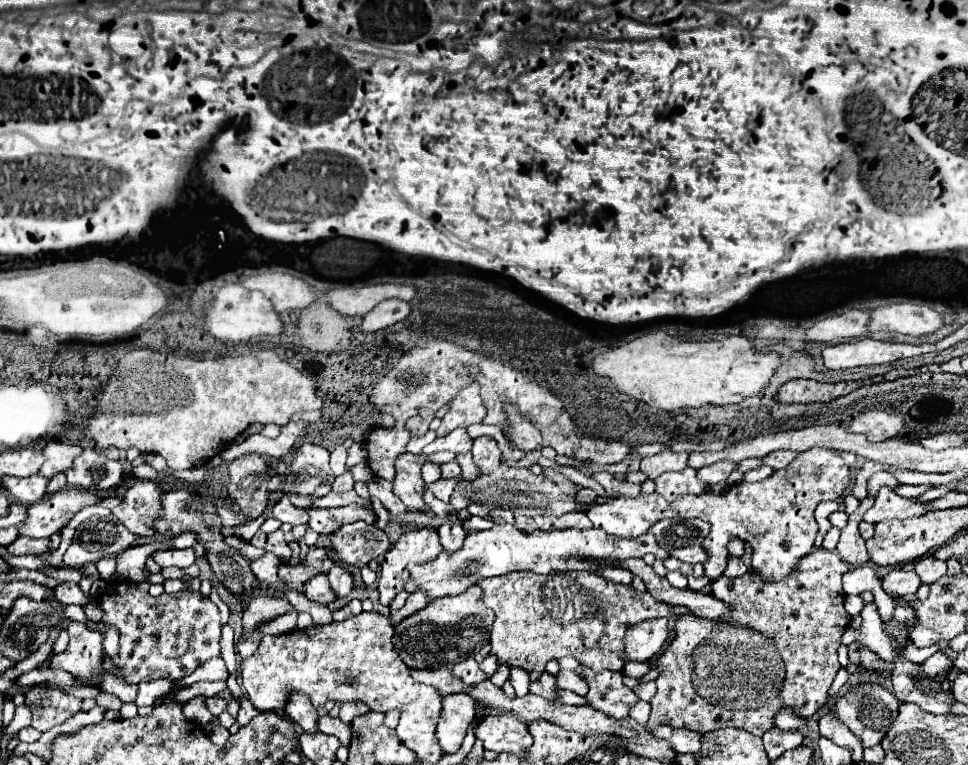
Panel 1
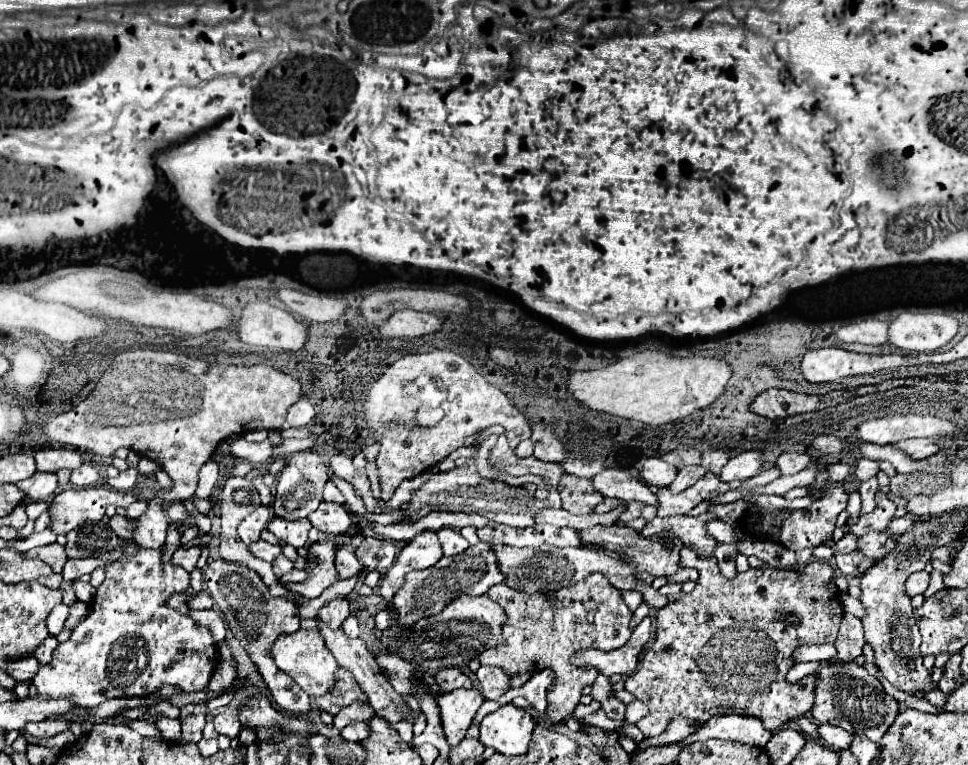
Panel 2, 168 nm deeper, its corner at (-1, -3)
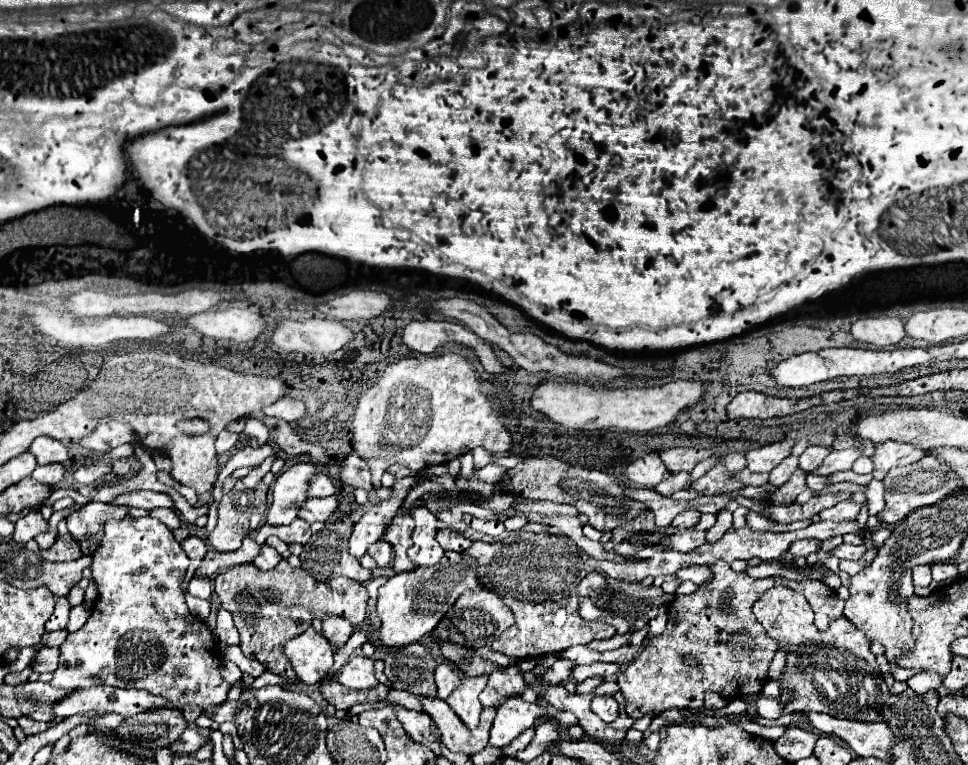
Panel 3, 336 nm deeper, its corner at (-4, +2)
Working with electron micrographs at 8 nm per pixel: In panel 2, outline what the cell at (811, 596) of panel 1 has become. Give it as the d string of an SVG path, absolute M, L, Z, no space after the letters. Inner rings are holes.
M683 544L679 558L681 558L681 568L697 568L697 570L699 570L699 580L697 580L693 592L683 594L679 600L669 602L665 608L659 610L657 620L655 620L655 624L657 624L655 638L653 638L653 642L649 642L649 644L645 646L637 670L635 670L631 676L627 676L627 680L625 680L625 690L631 692L637 700L645 702L647 708L649 708L649 714L637 722L637 728L639 728L645 736L659 736L659 734L665 732L669 720L671 720L673 716L677 716L677 714L689 716L689 718L699 720L699 722L707 722L707 720L713 718L713 716L747 714L747 716L761 716L761 718L763 718L763 726L765 726L769 732L773 732L773 730L777 730L781 724L785 724L789 718L807 714L807 712L811 710L811 706L813 706L813 700L815 700L815 692L813 692L815 678L813 678L813 676L805 676L803 680L799 680L799 682L795 682L795 684L787 684L787 682L785 682L785 674L787 674L787 670L793 666L793 660L791 660L789 654L793 654L795 648L799 648L799 646L803 646L803 644L827 644L827 642L835 642L835 638L837 638L839 624L841 624L841 618L843 618L843 606L841 606L841 594L839 594L839 590L837 590L837 586L835 586L835 574L833 574L833 570L831 570L831 566L829 566L827 562L813 562L813 564L805 566L805 568L801 570L801 574L797 574L797 572L793 572L793 570L777 570L777 568L763 566L763 568L759 568L759 570L753 570L753 568L751 568L751 570L747 570L747 572L743 572L743 574L737 574L735 578L725 578L725 576L721 574L719 566L717 566L715 556L711 556L711 558L697 558L697 552L695 552L695 550L689 550L689 546ZM783 612L793 612L793 614L797 616L799 624L797 624L797 626L785 626L785 624L781 624L781 622L779 622L779 614L783 614Z

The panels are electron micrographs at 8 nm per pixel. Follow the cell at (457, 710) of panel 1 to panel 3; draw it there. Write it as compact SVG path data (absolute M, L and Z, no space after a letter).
M486 675L480 677L462 677L462 683L456 691L450 693L446 703L452 707L452 711L460 717L460 721L468 729L476 729L478 717L482 713L482 703L478 699L480 691L486 685Z

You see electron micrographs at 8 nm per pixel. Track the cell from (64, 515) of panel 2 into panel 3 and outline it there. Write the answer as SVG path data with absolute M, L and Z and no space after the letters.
M156 491L122 493L110 503L112 505L128 505L128 507L144 507L144 509L152 509L152 507L170 507L170 509L174 509L174 503L172 503L170 495L156 493Z

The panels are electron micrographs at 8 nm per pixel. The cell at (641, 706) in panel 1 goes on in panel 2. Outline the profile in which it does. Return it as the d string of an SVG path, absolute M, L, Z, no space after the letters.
M635 700L635 702L631 702L631 704L627 704L627 712L625 712L625 722L629 722L629 724L635 724L635 722L639 722L643 716L647 716L647 706L643 704L643 702L639 702L639 700Z

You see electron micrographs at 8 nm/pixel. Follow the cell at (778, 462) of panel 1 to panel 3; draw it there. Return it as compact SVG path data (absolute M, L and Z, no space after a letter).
M808 447L802 455L800 455L800 469L802 471L814 471L822 461L824 457L830 453L830 449L824 449L824 447Z

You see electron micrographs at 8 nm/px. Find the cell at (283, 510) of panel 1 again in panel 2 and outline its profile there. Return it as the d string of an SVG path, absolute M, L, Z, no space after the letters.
M273 518L267 524L267 530L271 534L275 534L279 540L283 540L285 544L291 544L295 548L301 548L307 544L307 532L311 530L311 522L309 520L299 520L299 522L287 522L283 518Z

